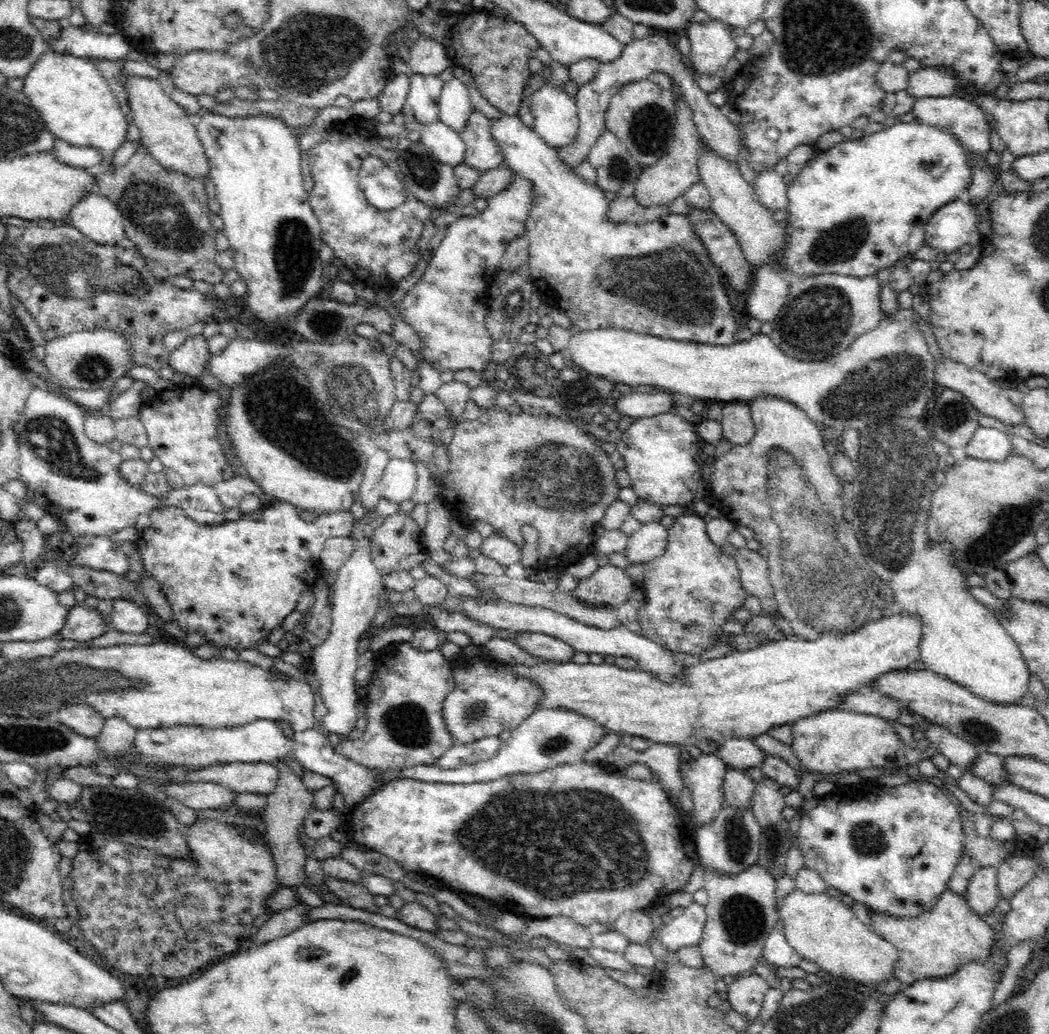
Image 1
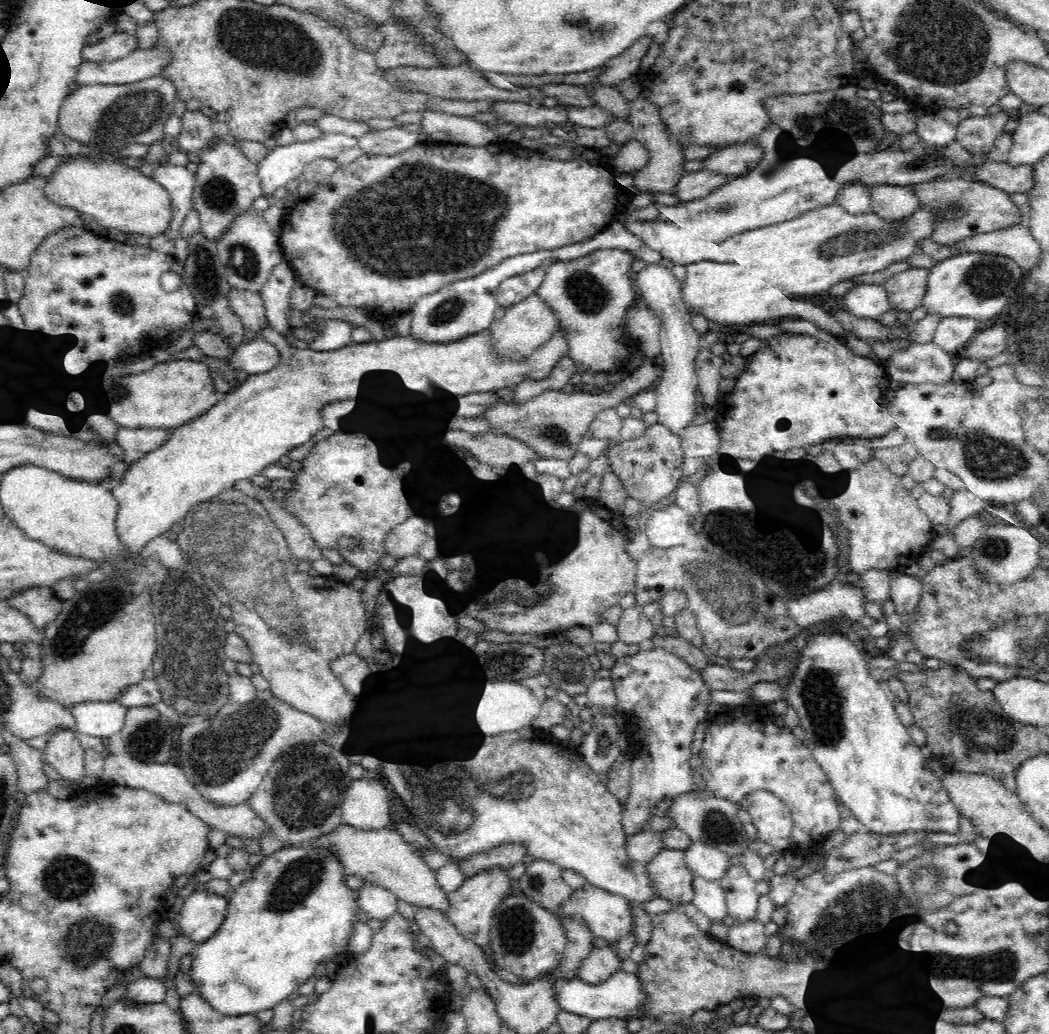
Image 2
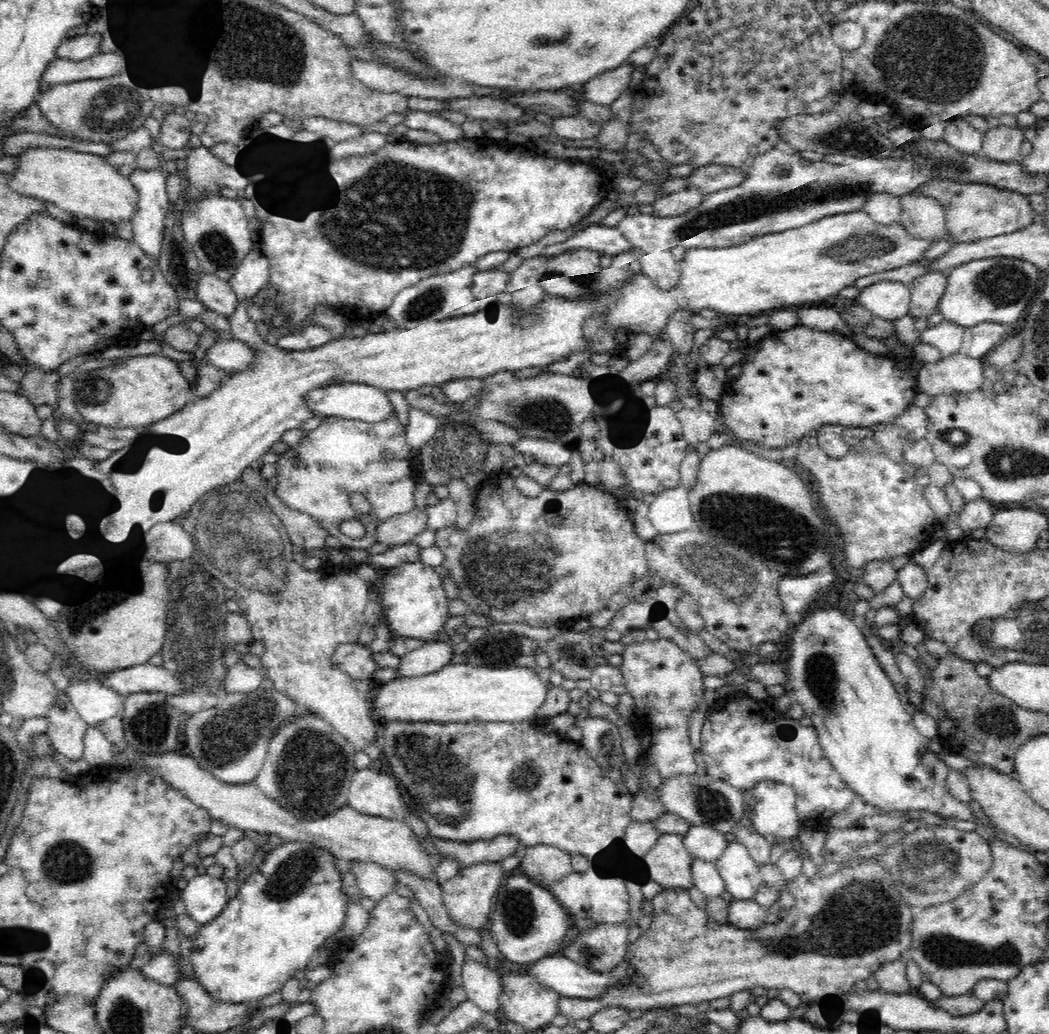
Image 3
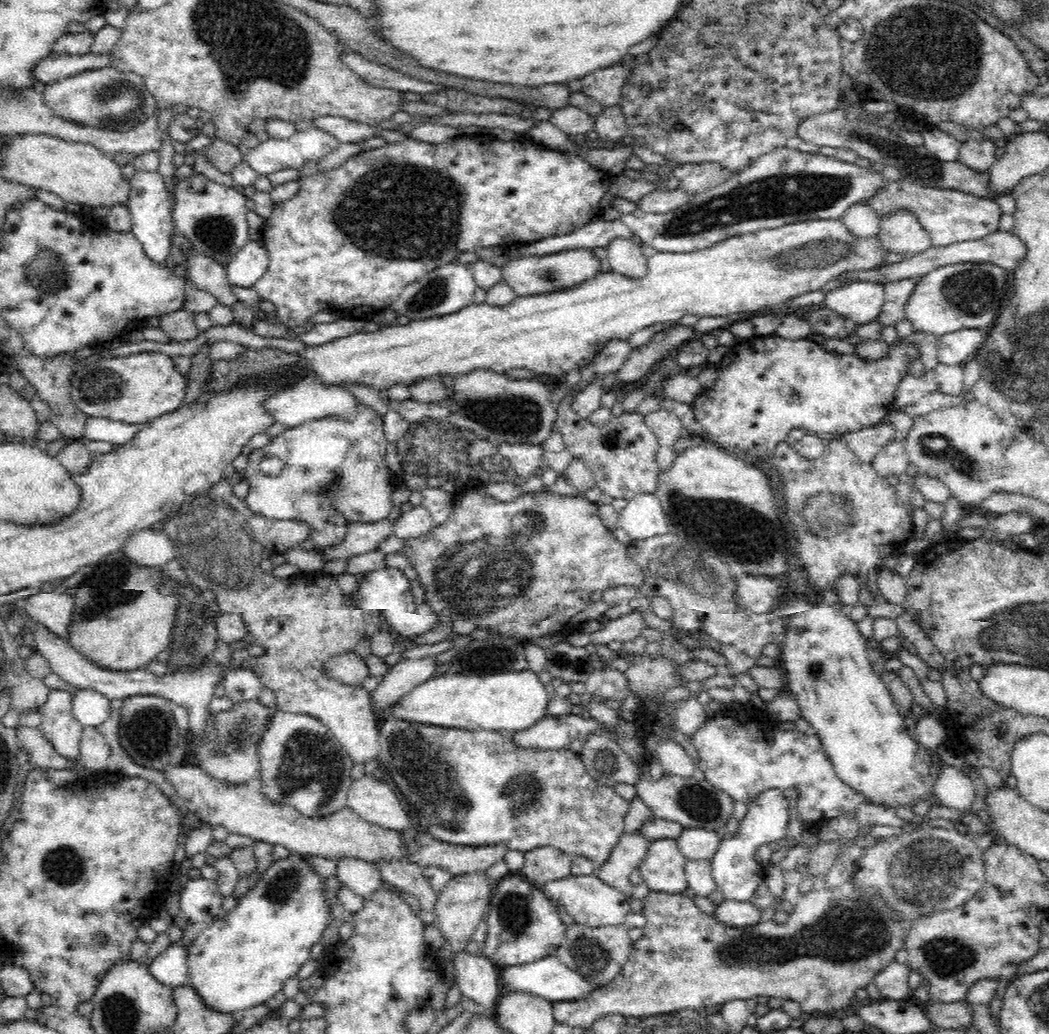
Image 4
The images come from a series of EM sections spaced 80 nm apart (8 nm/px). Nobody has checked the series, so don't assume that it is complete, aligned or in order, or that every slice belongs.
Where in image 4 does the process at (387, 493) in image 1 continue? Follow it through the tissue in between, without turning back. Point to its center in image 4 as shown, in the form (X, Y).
(643, 518)

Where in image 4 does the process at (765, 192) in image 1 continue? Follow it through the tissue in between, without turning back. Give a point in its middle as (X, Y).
(359, 875)

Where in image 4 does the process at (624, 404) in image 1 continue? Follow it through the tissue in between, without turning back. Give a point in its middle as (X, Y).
(409, 674)

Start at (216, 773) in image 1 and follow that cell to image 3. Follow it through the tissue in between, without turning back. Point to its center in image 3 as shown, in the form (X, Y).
(679, 203)

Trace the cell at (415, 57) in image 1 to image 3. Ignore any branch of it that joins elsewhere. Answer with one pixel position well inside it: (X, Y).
(743, 914)

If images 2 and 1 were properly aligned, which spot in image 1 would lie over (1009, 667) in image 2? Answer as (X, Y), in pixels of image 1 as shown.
(104, 255)

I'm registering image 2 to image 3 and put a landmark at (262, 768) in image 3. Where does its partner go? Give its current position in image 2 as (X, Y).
(258, 782)

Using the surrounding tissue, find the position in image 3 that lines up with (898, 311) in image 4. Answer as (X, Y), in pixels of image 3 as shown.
(924, 306)

